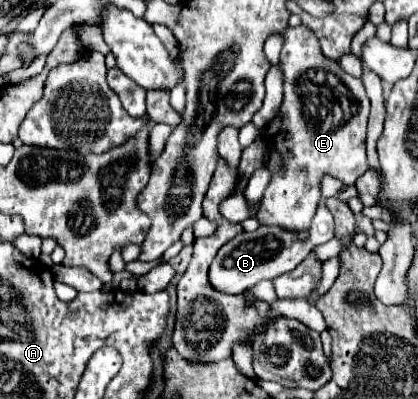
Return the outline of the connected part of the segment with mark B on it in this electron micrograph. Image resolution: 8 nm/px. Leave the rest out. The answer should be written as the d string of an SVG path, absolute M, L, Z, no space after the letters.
M324 203L318 205L318 211L314 215L308 233L294 235L276 225L258 227L252 233L240 233L238 237L230 239L214 257L208 273L210 285L222 293L244 293L246 289L250 289L250 285L256 285L262 279L274 279L282 273L292 271L314 247L330 241L332 235L334 235L334 219Z

